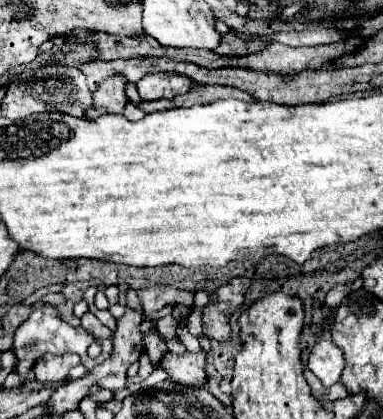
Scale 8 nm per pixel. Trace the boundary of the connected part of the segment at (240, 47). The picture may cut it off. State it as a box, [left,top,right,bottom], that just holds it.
[215,32,265,56]

